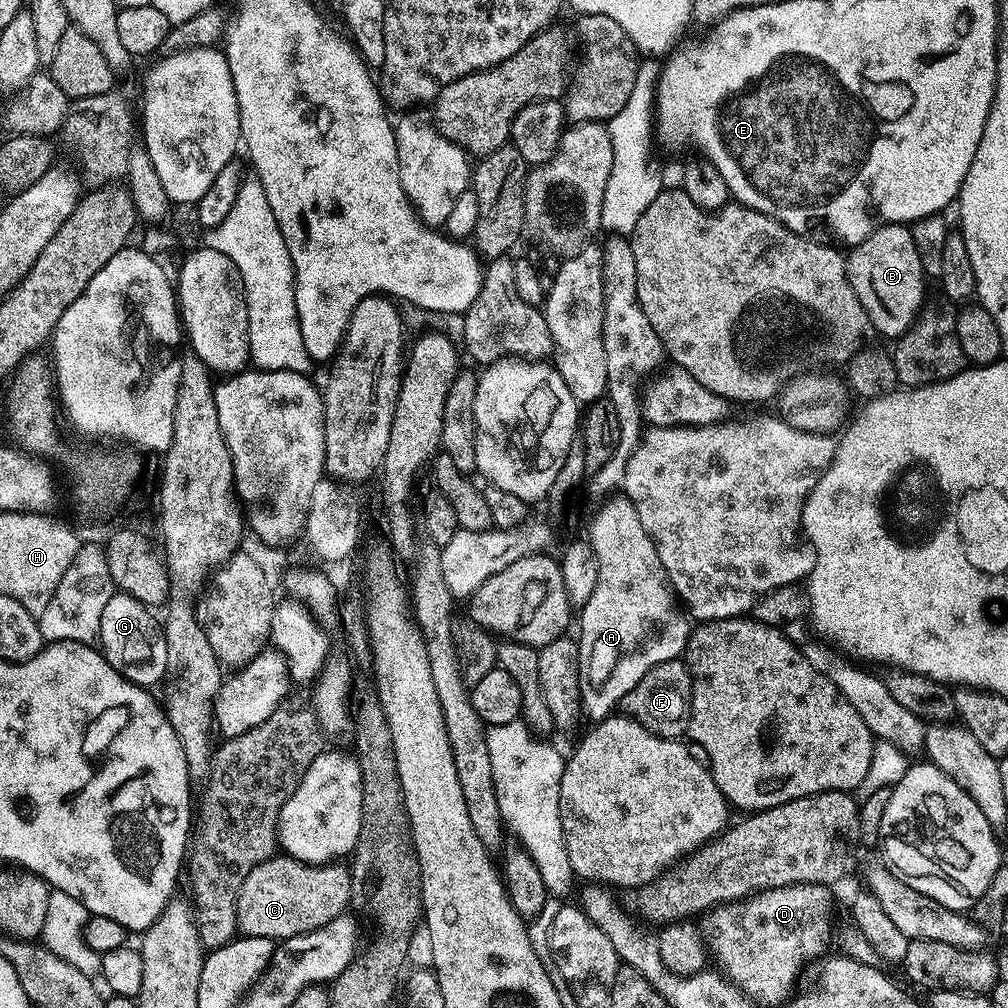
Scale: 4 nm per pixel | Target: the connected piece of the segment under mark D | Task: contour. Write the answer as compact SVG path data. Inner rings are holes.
M795 884L789 888L775 888L769 892L760 892L754 896L748 897L746 900L741 900L734 904L717 906L711 909L706 916L706 919L708 919L708 926L706 924L707 947L710 949L713 957L716 955L717 962L721 964L717 965L719 965L719 967L723 970L724 974L728 976L733 984L737 984L742 991L747 993L752 1000L755 1000L762 1006L764 1006L764 1004L778 1004L780 1002L782 1004L784 1001L789 999L790 993L793 991L792 986L796 982L796 974L800 970L800 963L803 962L804 956L817 955L816 957L819 957L821 953L825 951L823 948L828 944L828 928L826 926L826 920L823 916L824 910L828 906L828 892L829 889L823 884Z

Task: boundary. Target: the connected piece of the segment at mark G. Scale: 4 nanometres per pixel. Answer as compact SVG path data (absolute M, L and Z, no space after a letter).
M116 592L102 613L98 646L110 666L128 681L140 687L152 688L163 681L168 659L164 633L149 612L147 605Z

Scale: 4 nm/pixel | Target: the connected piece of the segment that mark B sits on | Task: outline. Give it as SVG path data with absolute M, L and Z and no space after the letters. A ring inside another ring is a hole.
M881 224L871 234L855 245L846 256L846 274L862 310L870 318L873 329L884 336L899 338L912 327L925 307L922 258L914 246L914 234L906 224Z

